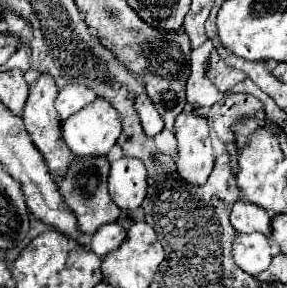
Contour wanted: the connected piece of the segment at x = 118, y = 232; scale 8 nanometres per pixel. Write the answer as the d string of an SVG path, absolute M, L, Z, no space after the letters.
M108 223L108 225L102 225L98 227L98 231L92 235L92 243L90 243L90 249L104 257L106 253L110 253L112 249L116 249L126 237L126 229L120 225L120 223Z

